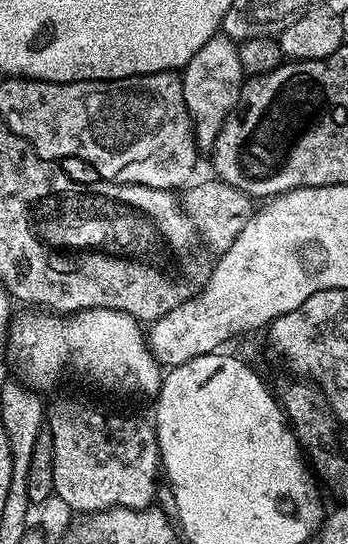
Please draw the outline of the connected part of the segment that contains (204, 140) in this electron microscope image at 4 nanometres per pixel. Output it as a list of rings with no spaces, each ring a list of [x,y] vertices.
[[[217,34],[193,54],[186,68],[181,72],[181,104],[187,108],[186,119],[193,133],[194,141],[200,149],[215,147],[215,139],[225,122],[225,118],[234,110],[239,100],[239,90],[245,83],[240,49],[228,36]]]

